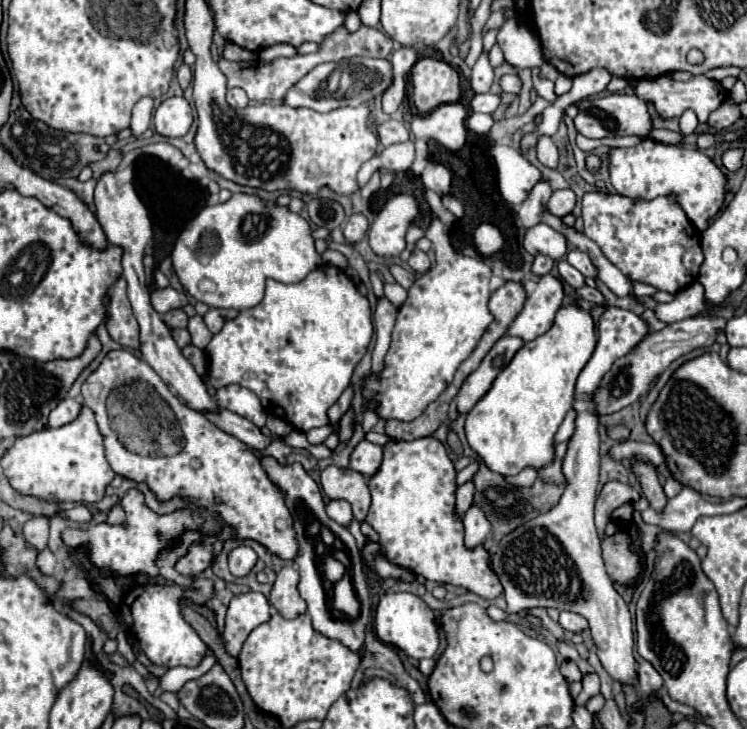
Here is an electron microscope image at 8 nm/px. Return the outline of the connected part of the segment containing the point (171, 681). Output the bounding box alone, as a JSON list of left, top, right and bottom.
[157,655,217,695]

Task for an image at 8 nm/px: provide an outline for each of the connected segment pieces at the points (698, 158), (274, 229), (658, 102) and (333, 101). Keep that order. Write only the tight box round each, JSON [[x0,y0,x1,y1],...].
[[607,139,725,231],[171,193,321,311],[633,75,727,123],[285,57,393,113]]

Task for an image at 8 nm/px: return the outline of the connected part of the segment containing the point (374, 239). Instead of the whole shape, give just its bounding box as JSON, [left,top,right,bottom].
[369,195,417,257]

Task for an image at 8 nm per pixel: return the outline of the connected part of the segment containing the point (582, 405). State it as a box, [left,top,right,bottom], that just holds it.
[493,309,647,683]

